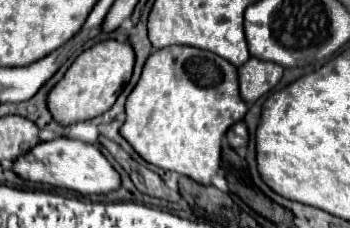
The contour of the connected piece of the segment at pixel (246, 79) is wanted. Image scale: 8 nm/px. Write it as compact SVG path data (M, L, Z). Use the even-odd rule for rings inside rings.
M248 60L238 74L240 74L240 92L246 104L254 104L260 96L268 94L276 84L282 80L284 68L280 64L270 64L262 60Z

